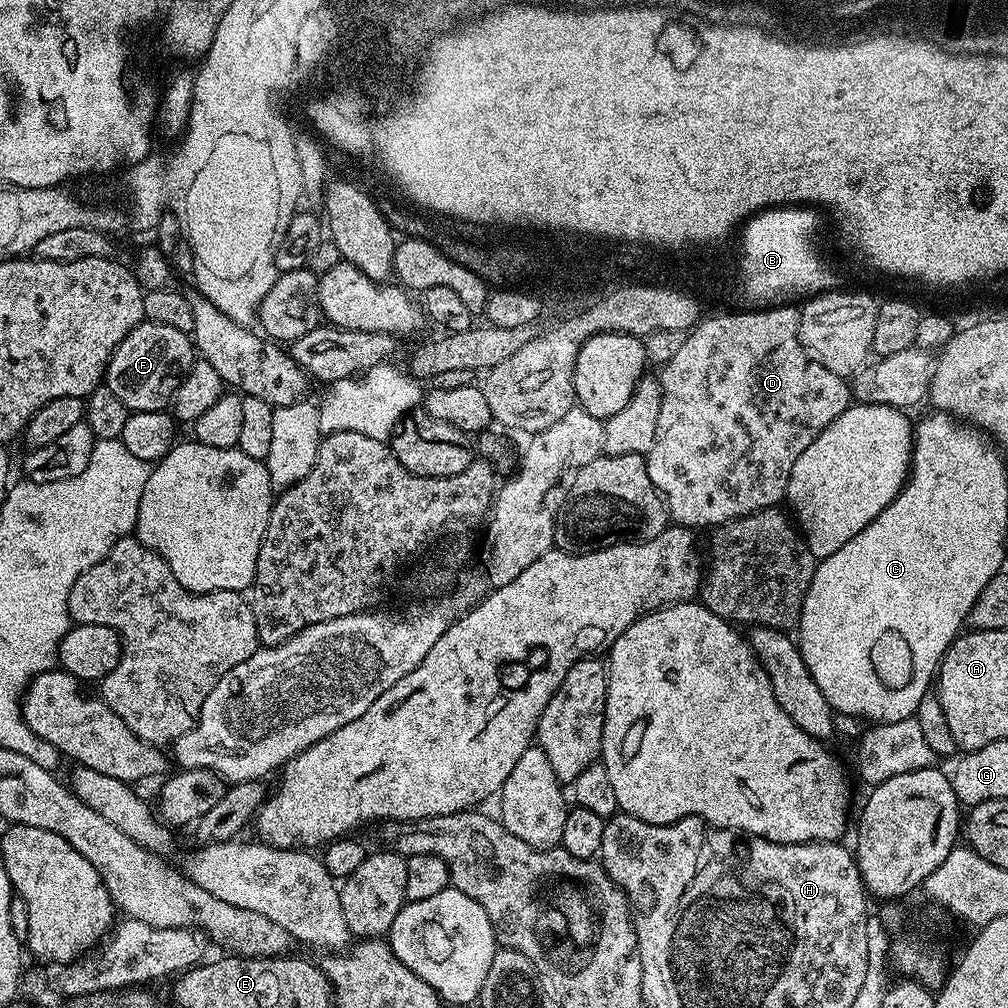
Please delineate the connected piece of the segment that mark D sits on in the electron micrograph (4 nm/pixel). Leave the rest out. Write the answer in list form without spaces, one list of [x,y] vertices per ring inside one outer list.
[[[792,306],[768,308],[764,311],[728,310],[725,316],[701,319],[700,323],[685,335],[678,354],[674,354],[674,358],[670,358],[670,362],[666,362],[659,369],[658,379],[662,400],[654,426],[654,446],[650,446],[646,453],[650,482],[654,482],[657,492],[663,496],[664,507],[667,508],[669,517],[677,525],[693,530],[708,530],[715,525],[757,512],[759,508],[777,507],[781,503],[779,500],[783,501],[786,497],[787,482],[798,456],[850,405],[849,381],[834,374],[834,370],[826,370],[826,366],[819,364],[810,355],[804,343],[800,341],[799,311]]]

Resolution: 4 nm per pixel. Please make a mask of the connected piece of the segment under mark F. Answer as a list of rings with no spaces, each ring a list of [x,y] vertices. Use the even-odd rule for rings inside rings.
[[[141,322],[137,328],[130,330],[130,334],[126,334],[126,338],[122,338],[120,345],[109,356],[106,384],[128,407],[129,413],[162,412],[171,405],[173,394],[178,390],[182,378],[186,378],[193,363],[194,341],[189,333],[174,330],[174,326]]]

